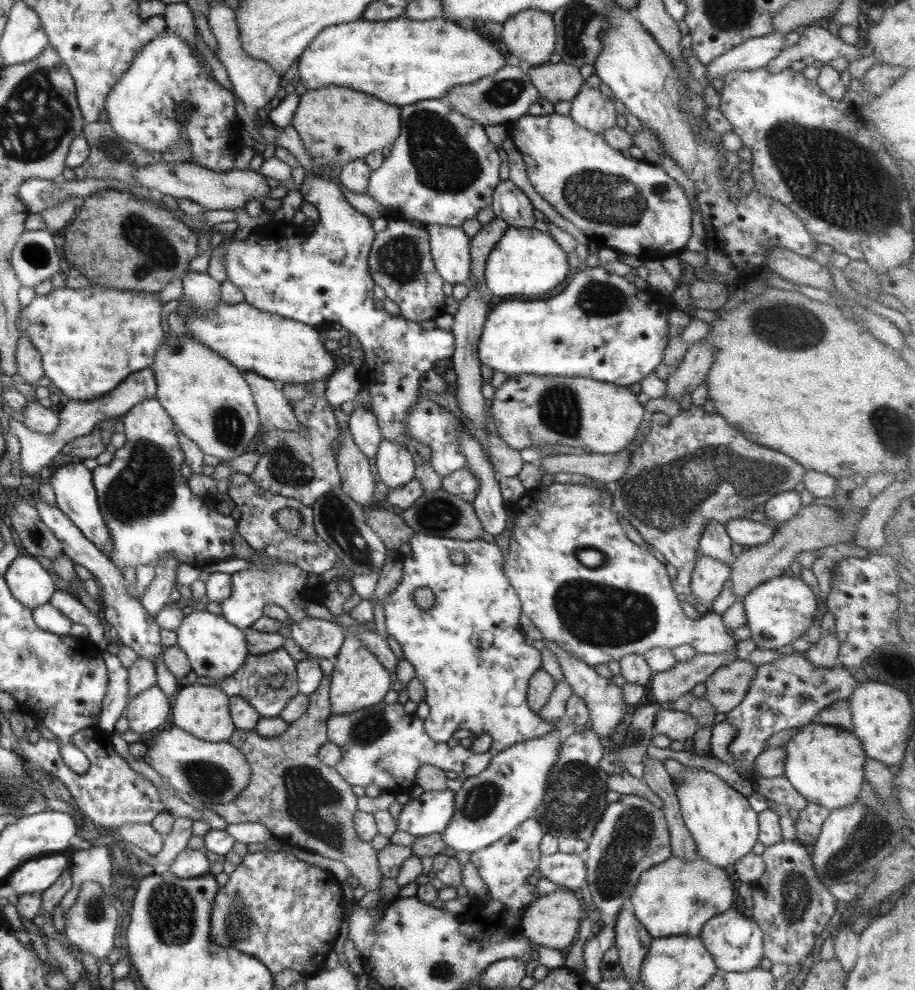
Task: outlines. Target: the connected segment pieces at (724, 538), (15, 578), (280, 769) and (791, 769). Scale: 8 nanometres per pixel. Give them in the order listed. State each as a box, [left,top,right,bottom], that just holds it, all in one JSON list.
[[698,520,733,565],[3,555,55,609],[212,676,382,895],[783,723,866,809]]

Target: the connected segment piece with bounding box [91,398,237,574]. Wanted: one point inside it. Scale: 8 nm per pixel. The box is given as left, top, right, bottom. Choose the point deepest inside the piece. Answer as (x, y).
(145, 502)

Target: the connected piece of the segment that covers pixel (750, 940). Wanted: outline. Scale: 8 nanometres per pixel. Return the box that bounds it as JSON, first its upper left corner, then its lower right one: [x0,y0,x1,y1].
[700,909,763,973]

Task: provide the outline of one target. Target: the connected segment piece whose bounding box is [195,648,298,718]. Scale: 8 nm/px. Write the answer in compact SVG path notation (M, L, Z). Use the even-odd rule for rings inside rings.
M279 648L266 654L248 655L235 673L225 677L223 681L217 681L216 684L212 684L205 677L199 677L195 682L203 686L216 686L228 697L238 696L246 700L260 718L275 718L279 717L287 701L298 693L295 664L296 662L289 657L289 654Z

